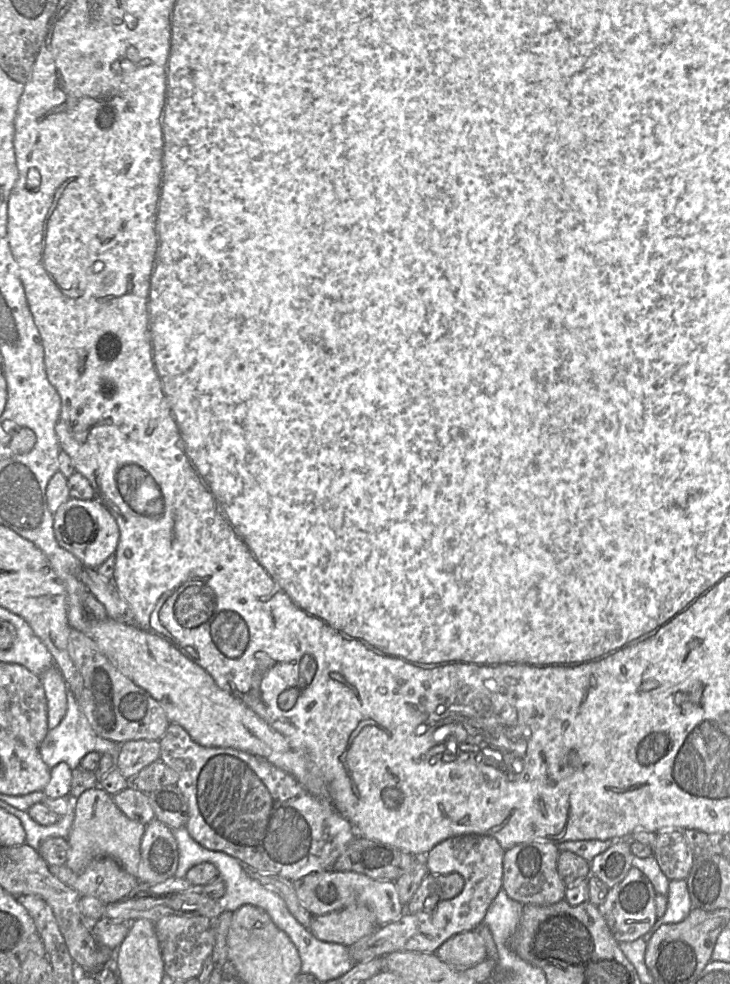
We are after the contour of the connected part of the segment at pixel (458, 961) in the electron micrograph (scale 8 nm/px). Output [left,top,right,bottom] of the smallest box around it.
[435,931,488,967]

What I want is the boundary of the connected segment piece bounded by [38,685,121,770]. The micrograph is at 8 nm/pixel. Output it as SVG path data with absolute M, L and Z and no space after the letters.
M67 685L67 711L60 722L54 729L48 730L45 738L39 745L39 753L45 764L52 769L57 764L65 762L74 770L80 767L82 758L90 752L98 752L101 755L105 753L116 756L121 744L98 736L92 729L87 718L81 711L77 699Z

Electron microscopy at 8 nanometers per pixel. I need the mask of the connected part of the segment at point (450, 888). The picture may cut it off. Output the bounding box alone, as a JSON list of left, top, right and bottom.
[406,873,464,913]

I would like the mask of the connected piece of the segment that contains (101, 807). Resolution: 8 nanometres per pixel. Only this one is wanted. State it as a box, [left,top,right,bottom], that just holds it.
[65,787,146,877]

